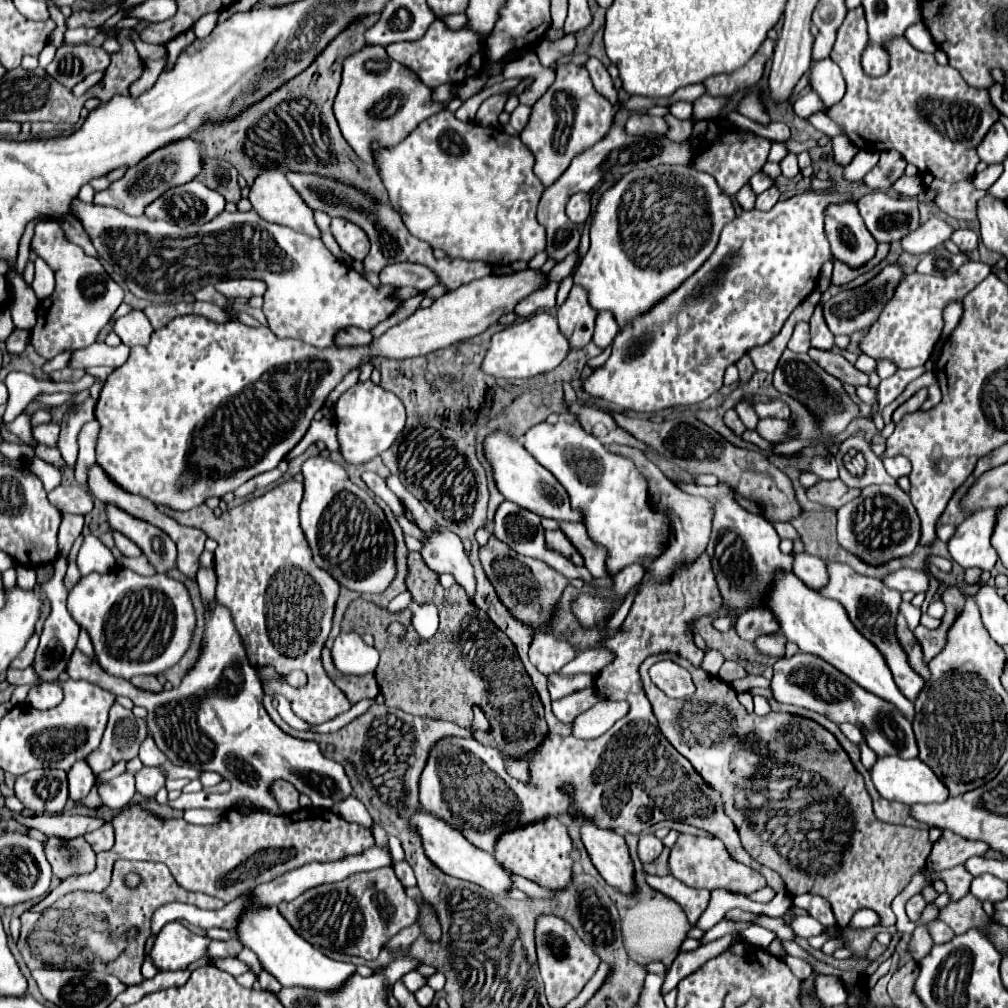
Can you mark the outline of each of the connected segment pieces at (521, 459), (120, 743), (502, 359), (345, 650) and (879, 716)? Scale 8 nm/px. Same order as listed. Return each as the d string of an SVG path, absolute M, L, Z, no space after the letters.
M494 432L486 438L484 452L486 452L486 458L490 460L490 464L494 468L496 486L506 500L516 502L518 506L524 506L526 510L530 510L530 512L534 512L542 518L554 518L558 522L580 522L580 524L584 524L584 512L574 510L570 506L568 494L560 486L560 482L544 466L540 466L524 450L524 446L516 438L508 436L504 432Z
M116 702L110 710L100 746L86 758L88 766L94 770L94 774L100 774L118 760L128 762L130 758L138 756L138 746L146 734L146 722Z
M546 312L532 314L530 318L510 324L490 338L488 352L482 360L482 372L492 378L532 378L554 370L568 354L568 340L560 334L556 318Z
M340 634L332 646L332 658L336 668L348 676L374 674L378 666L378 651L364 644L358 634Z
M798 652L794 656L784 656L774 664L772 694L778 702L804 706L808 710L820 712L834 722L852 722L864 730L866 744L880 754L896 754L900 758L918 758L918 746L912 732L912 724L886 700L866 692L856 686L846 674L840 674L832 664L816 658L814 654Z

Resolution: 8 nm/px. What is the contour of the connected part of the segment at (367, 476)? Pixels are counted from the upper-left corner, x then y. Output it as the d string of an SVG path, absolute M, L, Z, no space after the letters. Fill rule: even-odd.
M364 472L364 474L362 474L362 480L368 484L368 488L370 488L376 496L380 496L380 498L394 510L394 514L406 518L406 508L404 508L404 504L402 504L400 498L386 486L384 478L380 478L380 476L374 474L374 472Z

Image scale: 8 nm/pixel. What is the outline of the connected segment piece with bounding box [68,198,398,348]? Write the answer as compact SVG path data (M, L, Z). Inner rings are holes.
M74 198L68 206L68 214L76 216L82 224L82 228L86 230L86 234L90 236L96 252L100 258L104 258L108 264L112 264L114 272L118 272L128 290L142 300L154 302L154 304L164 304L164 302L176 302L180 300L180 296L186 296L188 292L196 292L208 284L216 284L222 280L230 280L230 278L258 278L264 280L268 284L268 290L264 294L264 314L268 320L268 328L278 336L278 338L296 338L302 340L304 344L316 346L316 348L328 348L328 346L336 346L336 334L340 330L358 326L362 330L372 330L378 322L386 320L398 306L398 302L390 300L390 286L380 286L378 290L372 288L372 284L362 278L354 268L342 264L340 260L336 260L332 256L332 252L322 244L322 240L318 238L310 238L302 232L290 230L286 226L278 226L272 222L266 222L264 218L260 218L254 210L250 212L222 212L218 218L202 224L202 226L188 226L188 228L178 228L176 224L164 222L164 220L148 220L146 216L140 218L132 218L116 208L108 208L108 206L98 206L98 204L84 204L80 198ZM134 234L146 234L152 242L162 242L162 240L178 240L178 258L174 260L174 256L162 256L162 254L154 254L154 258L162 258L162 262L150 262L152 254L146 254L144 258L140 258L140 262L134 262L136 258L130 254L128 250L128 236Z

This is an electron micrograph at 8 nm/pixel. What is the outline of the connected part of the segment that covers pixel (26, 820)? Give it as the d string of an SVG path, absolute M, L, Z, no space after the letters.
M16 814L16 818L26 827L36 828L48 836L58 836L58 838L76 838L84 836L86 832L92 832L104 824L102 818L96 816L72 816L72 814L46 814L36 817L26 817Z

